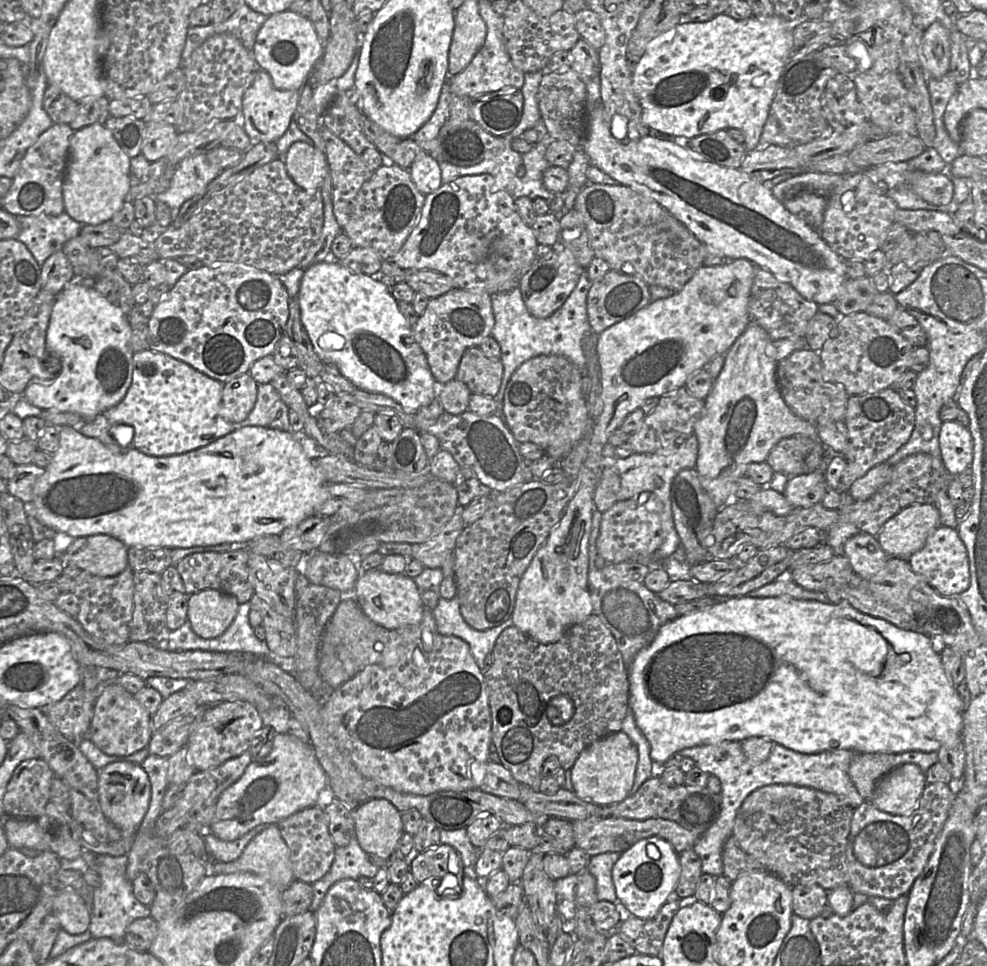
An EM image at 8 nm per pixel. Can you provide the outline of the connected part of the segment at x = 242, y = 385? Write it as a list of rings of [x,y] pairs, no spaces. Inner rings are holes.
[[[244,373],[223,384],[221,415],[234,426],[242,423],[255,406],[258,384]]]

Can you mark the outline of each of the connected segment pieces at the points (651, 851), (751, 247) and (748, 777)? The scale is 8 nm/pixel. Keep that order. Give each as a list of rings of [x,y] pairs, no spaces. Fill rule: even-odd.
[[[649,837],[636,842],[621,853],[612,868],[612,881],[616,895],[631,915],[652,919],[661,906],[674,897],[680,875],[679,854],[672,845],[659,837]]]
[[[601,98],[601,106],[598,106],[598,107],[594,108],[591,112],[588,112],[588,114],[587,114],[587,120],[586,120],[586,124],[585,124],[585,140],[582,143],[582,147],[584,148],[584,151],[586,152],[586,154],[588,155],[589,159],[590,159],[590,162],[591,162],[591,165],[596,166],[597,168],[599,168],[600,170],[602,170],[603,172],[605,172],[606,174],[608,174],[609,176],[611,176],[613,179],[615,179],[618,182],[618,184],[621,184],[621,185],[624,185],[624,186],[628,186],[632,190],[634,190],[637,193],[641,194],[642,196],[644,196],[646,198],[651,198],[654,201],[656,201],[663,208],[665,208],[669,213],[671,213],[676,219],[678,219],[680,222],[682,222],[695,235],[695,237],[701,243],[703,243],[703,244],[711,247],[712,250],[717,255],[723,256],[726,260],[734,260],[734,259],[738,259],[738,258],[745,258],[745,259],[751,261],[754,265],[757,265],[757,266],[760,266],[762,268],[765,268],[765,269],[769,270],[779,281],[785,282],[785,283],[788,283],[788,284],[792,285],[805,299],[807,299],[809,301],[813,301],[813,302],[817,303],[818,305],[834,303],[841,296],[841,292],[842,292],[843,286],[844,286],[844,284],[845,284],[845,282],[847,280],[846,268],[845,268],[844,260],[841,258],[841,256],[839,256],[822,239],[822,237],[820,236],[819,233],[817,233],[816,231],[812,230],[802,219],[798,218],[797,216],[795,216],[791,212],[789,212],[783,206],[783,204],[772,194],[771,189],[769,189],[767,186],[765,186],[762,182],[756,180],[755,178],[750,177],[748,174],[746,174],[744,171],[741,171],[740,169],[723,167],[723,166],[720,166],[718,164],[712,163],[712,162],[704,159],[703,157],[699,156],[698,153],[692,151],[688,147],[680,146],[680,145],[675,144],[673,142],[661,140],[661,139],[652,137],[650,135],[644,136],[644,137],[642,137],[642,138],[640,138],[640,139],[638,139],[636,141],[631,141],[631,142],[628,142],[628,143],[624,143],[622,141],[623,139],[617,139],[613,135],[612,129],[611,129],[611,127],[612,127],[612,119],[613,119],[613,115],[611,115],[609,112],[607,112],[606,109],[604,108],[604,106],[602,104],[602,98]]]
[[[722,741],[717,744],[694,746],[682,749],[678,753],[682,757],[694,760],[696,767],[718,777],[721,782],[720,813],[713,825],[699,836],[692,848],[701,860],[702,872],[715,878],[723,873],[722,851],[725,842],[733,833],[736,814],[744,800],[753,791],[773,784],[795,785],[835,794],[853,809],[866,802],[848,774],[849,765],[855,753],[850,750],[804,754],[780,744],[774,744],[769,757],[762,763],[751,762],[745,756],[739,741]]]

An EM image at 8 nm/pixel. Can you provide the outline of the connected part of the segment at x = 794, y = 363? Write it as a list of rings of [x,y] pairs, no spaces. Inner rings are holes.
[[[809,348],[794,351],[777,364],[776,376],[785,403],[799,417],[814,425],[844,421],[850,395],[827,377],[819,352]]]

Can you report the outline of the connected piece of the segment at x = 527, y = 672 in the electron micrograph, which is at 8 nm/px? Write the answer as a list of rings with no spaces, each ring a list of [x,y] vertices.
[[[595,613],[584,622],[570,626],[559,641],[551,644],[542,644],[522,633],[517,627],[509,627],[500,634],[492,652],[493,664],[484,673],[492,718],[492,743],[496,748],[500,763],[510,771],[519,784],[527,785],[534,791],[539,791],[542,766],[548,757],[555,756],[560,762],[561,769],[571,770],[580,753],[588,746],[609,734],[621,731],[622,722],[629,708],[627,668],[613,634]]]

